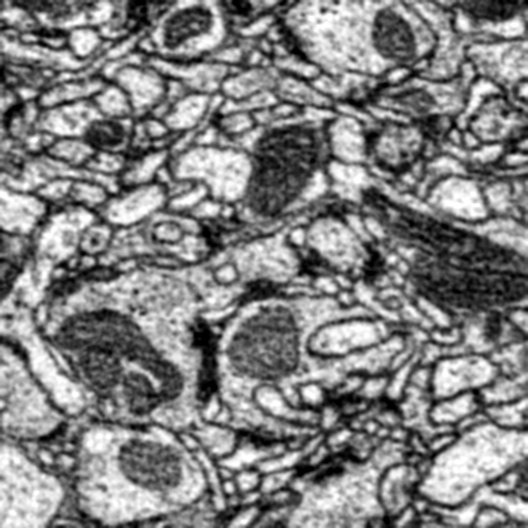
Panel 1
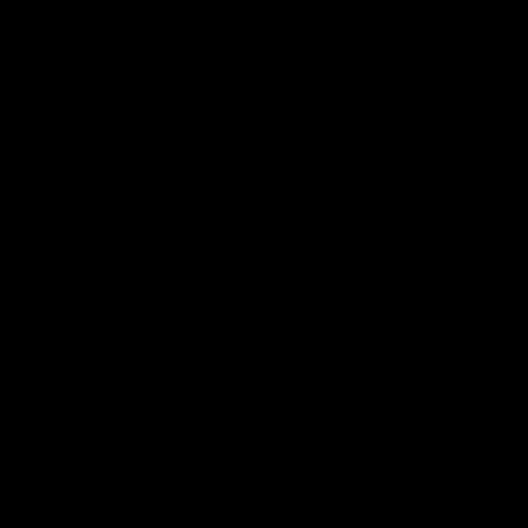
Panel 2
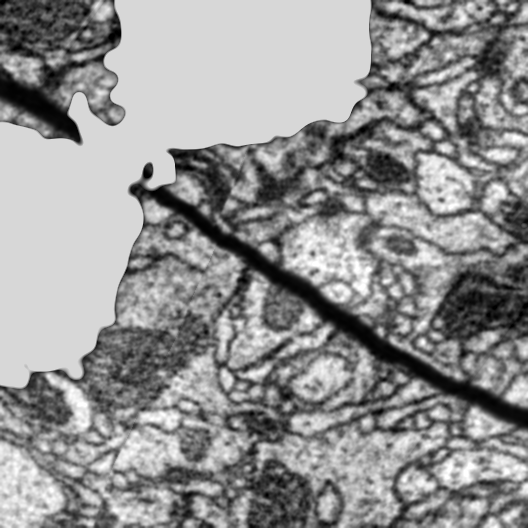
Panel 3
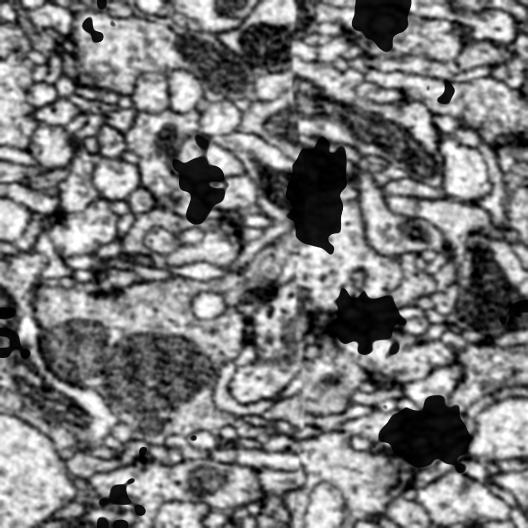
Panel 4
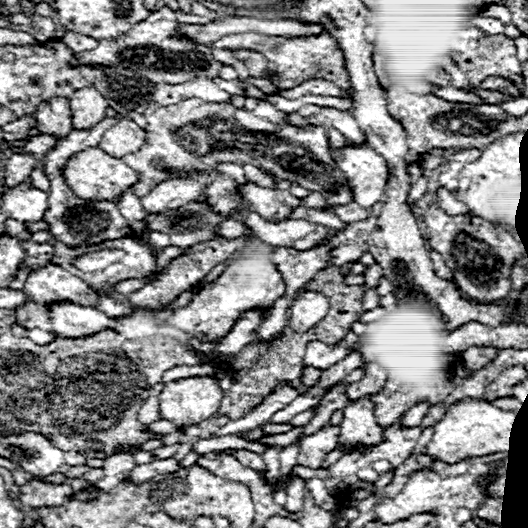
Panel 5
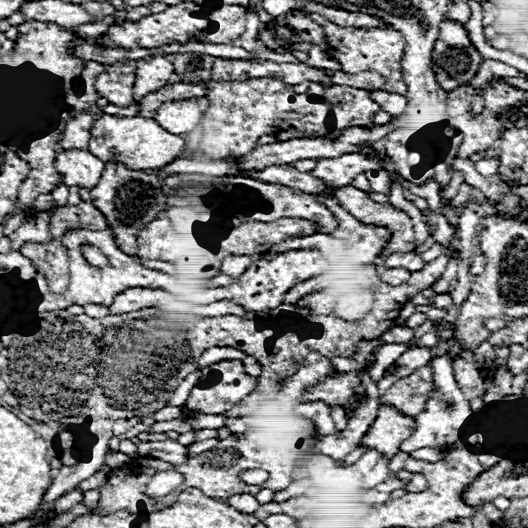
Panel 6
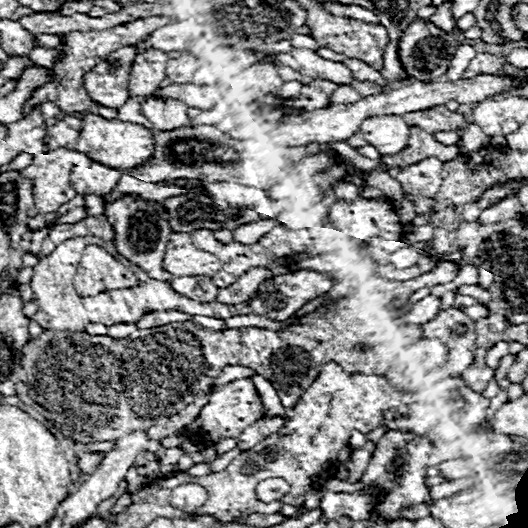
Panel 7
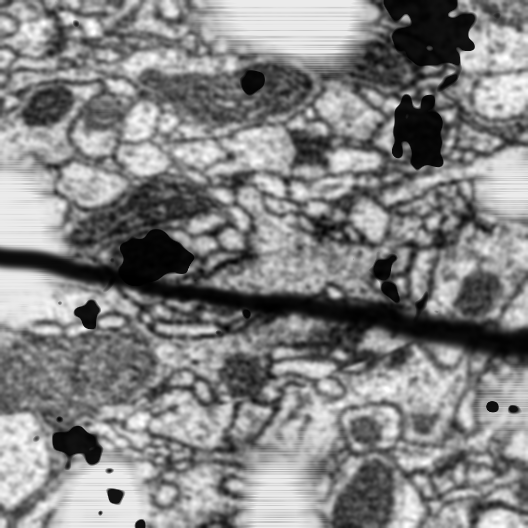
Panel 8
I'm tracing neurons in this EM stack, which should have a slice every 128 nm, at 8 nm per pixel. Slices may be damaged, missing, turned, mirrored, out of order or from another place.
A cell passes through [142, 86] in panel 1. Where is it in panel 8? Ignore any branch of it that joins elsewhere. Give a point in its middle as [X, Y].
[139, 126]

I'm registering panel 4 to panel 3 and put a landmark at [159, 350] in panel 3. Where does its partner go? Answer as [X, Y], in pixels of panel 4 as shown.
[175, 358]

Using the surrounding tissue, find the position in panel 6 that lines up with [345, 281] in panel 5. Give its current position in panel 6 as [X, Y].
[396, 268]

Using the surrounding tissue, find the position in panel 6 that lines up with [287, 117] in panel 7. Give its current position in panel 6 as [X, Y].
[309, 131]

